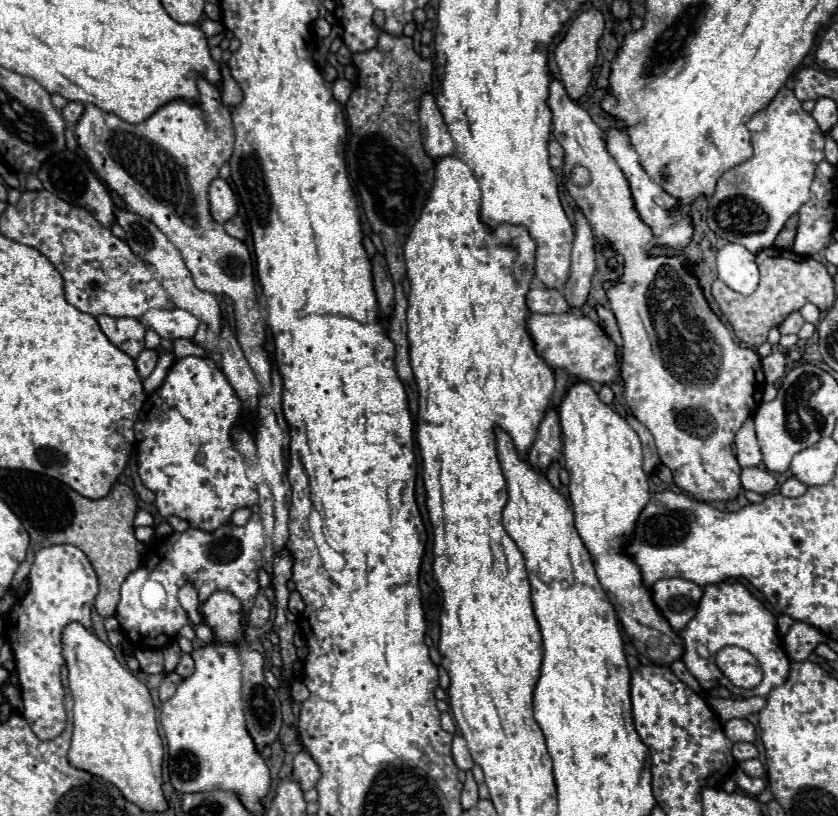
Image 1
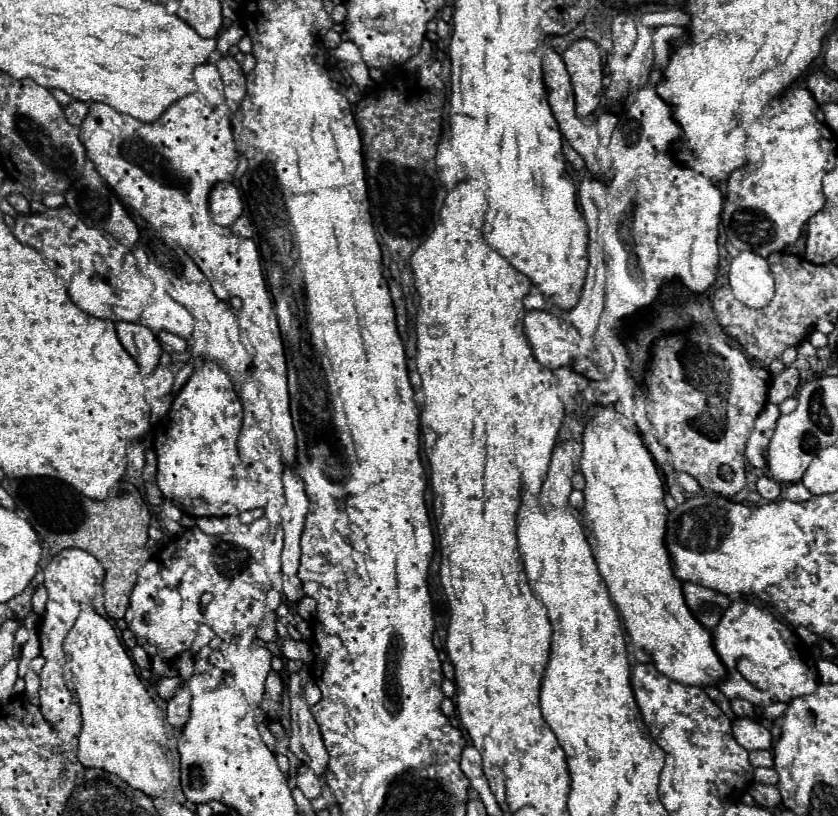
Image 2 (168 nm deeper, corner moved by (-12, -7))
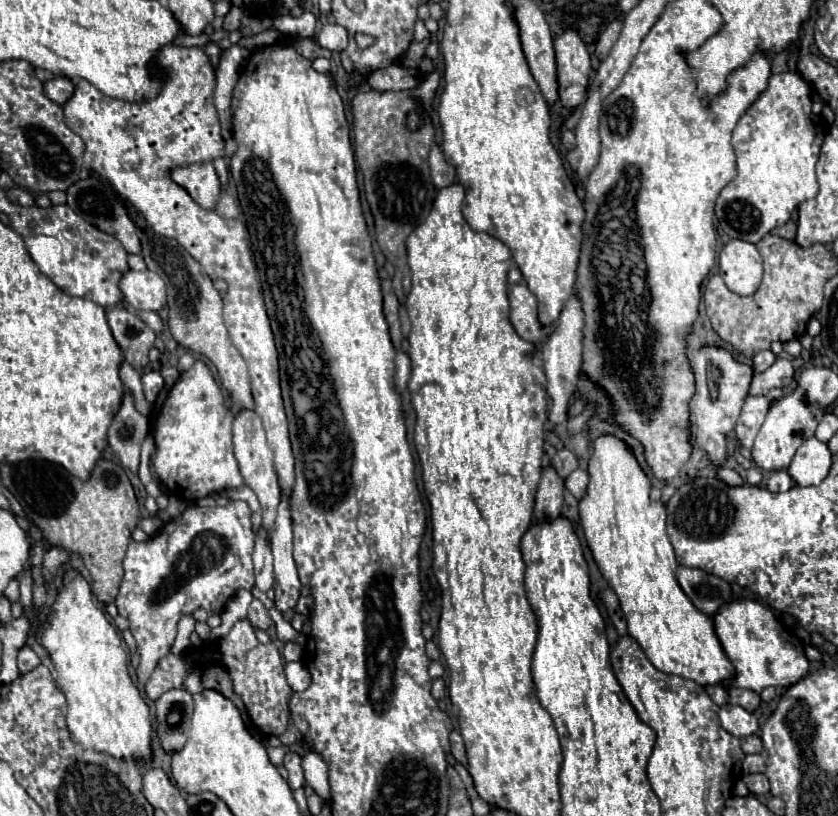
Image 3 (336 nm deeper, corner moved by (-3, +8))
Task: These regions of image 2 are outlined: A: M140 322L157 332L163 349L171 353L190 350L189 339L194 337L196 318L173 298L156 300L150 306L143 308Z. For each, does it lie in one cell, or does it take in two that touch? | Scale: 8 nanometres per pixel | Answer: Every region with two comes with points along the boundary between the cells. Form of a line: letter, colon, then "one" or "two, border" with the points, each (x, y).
A: two, border (157, 333), (169, 331), (188, 339)

